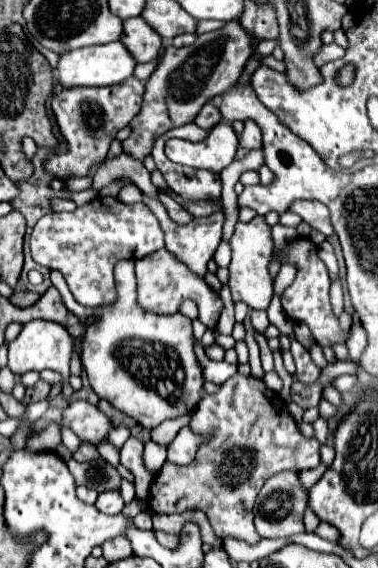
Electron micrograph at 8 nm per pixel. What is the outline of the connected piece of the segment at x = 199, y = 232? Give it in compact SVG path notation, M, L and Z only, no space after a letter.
M143 197L143 201L151 207L151 211L155 213L155 217L159 219L161 223L161 229L165 233L165 249L171 251L171 255L175 255L175 259L179 259L183 265L191 267L191 271L195 271L195 275L199 277L205 277L205 271L207 271L207 263L209 259L213 257L219 241L221 241L221 227L223 227L223 211L221 213L213 213L209 217L199 217L199 219L193 219L189 225L177 225L171 221L171 217L167 215L165 207L159 203L159 201L153 201L153 199L147 199Z

